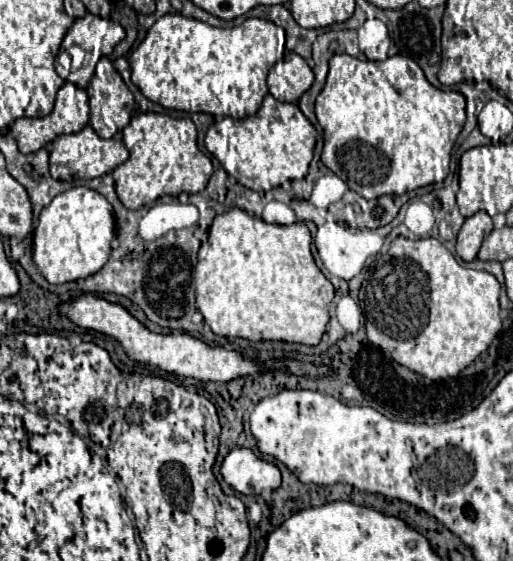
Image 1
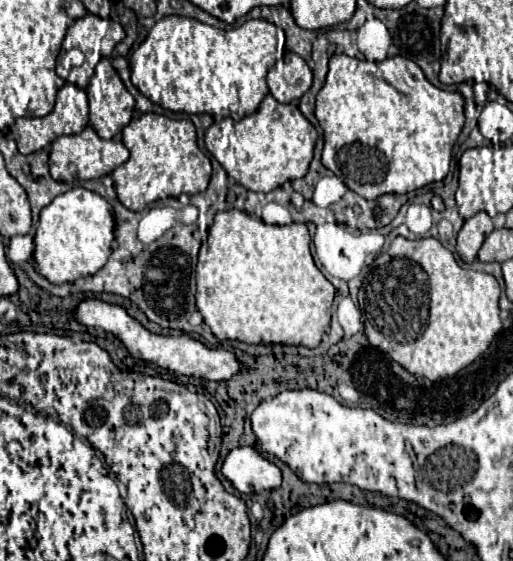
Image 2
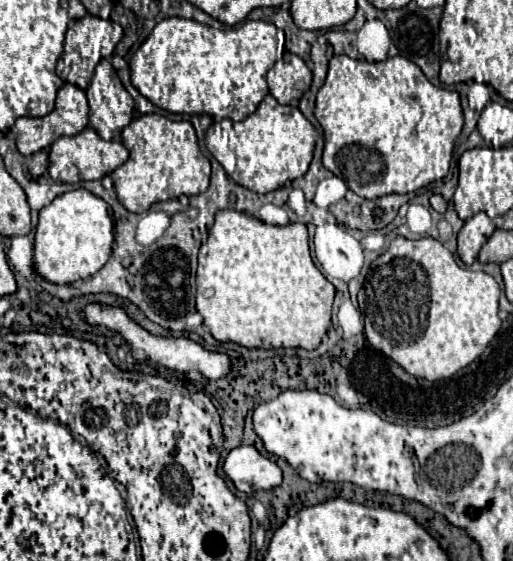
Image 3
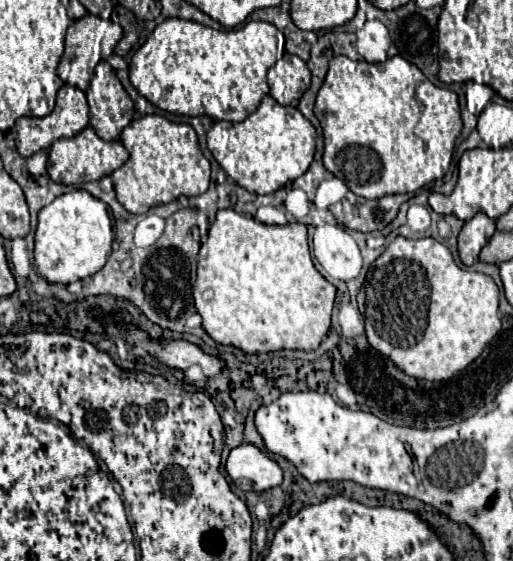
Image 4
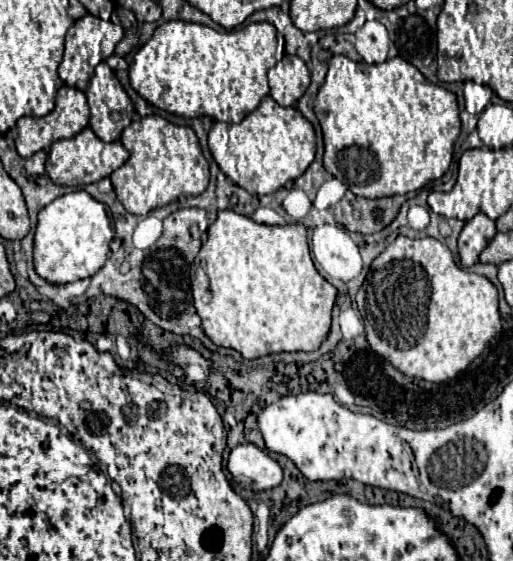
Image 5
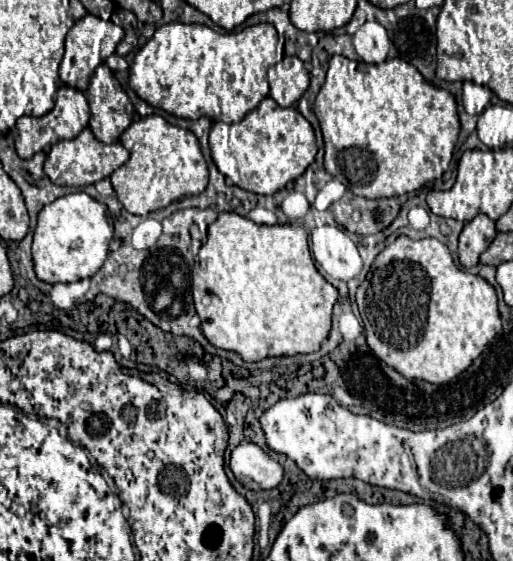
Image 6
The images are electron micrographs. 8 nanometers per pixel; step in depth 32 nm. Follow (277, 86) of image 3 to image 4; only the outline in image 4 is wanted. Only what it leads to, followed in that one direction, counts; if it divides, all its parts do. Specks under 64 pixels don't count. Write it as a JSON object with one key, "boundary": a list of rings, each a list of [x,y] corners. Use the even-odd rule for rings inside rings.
{"boundary":[[[284,54],[268,70],[270,96],[282,106],[294,106],[310,86],[310,70],[304,60]]]}

